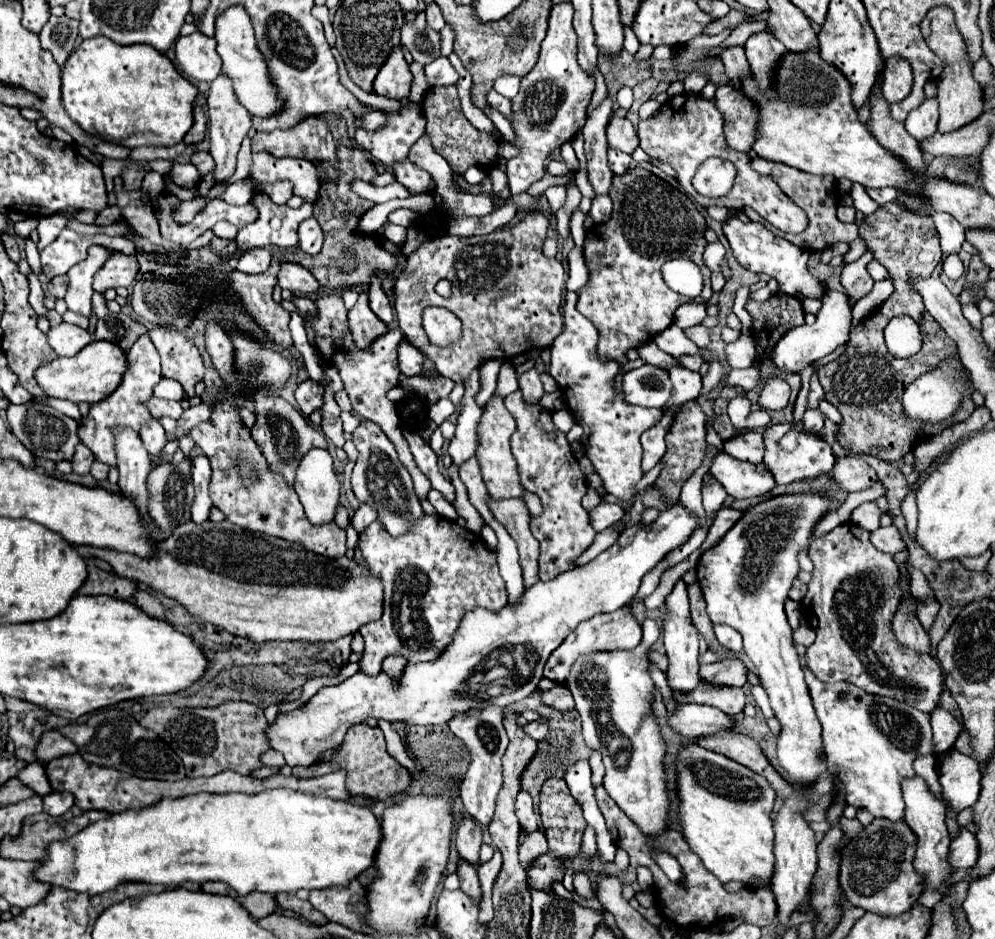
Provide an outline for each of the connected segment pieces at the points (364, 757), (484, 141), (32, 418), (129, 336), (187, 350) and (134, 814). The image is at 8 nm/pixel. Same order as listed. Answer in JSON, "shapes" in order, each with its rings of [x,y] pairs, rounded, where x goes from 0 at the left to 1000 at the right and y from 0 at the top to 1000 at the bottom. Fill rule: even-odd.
{"shapes":[[[[359,771],[355,775],[351,775],[345,792],[339,797],[339,801],[327,809],[327,812],[319,812],[315,816],[298,816],[294,818],[296,826],[305,826],[305,829],[315,829],[315,826],[325,826],[331,824],[339,818],[349,820],[349,841],[355,846],[367,846],[367,848],[375,848],[381,852],[387,852],[391,848],[403,846],[405,841],[409,841],[413,829],[409,818],[405,818],[389,799],[387,799],[387,786],[383,775],[373,775],[369,771]]],[[[457,89],[431,94],[423,113],[425,113],[425,121],[429,126],[429,145],[433,147],[433,155],[441,166],[445,166],[449,170],[449,175],[453,177],[455,183],[465,185],[471,177],[481,177],[481,179],[489,179],[489,181],[495,179],[495,175],[502,168],[499,166],[502,149],[493,143],[477,138],[469,130],[469,126],[463,119],[463,113],[461,113],[461,102],[459,102]]],[[[29,428],[29,430],[21,430],[21,432],[13,432],[11,430],[7,435],[7,449],[9,449],[11,460],[37,488],[49,488],[53,492],[71,490],[73,481],[75,481],[75,475],[79,473],[77,449],[73,445],[53,437],[51,432],[43,432],[43,430],[37,430],[37,428]]],[[[104,313],[93,315],[93,334],[97,337],[97,351],[95,351],[95,362],[110,362],[120,366],[124,373],[130,373],[136,362],[148,354],[148,349],[138,343],[136,339],[120,332],[114,334],[108,330],[108,322]]],[[[154,349],[150,358],[162,379],[164,401],[178,405],[186,419],[196,422],[196,411],[206,398],[206,390],[198,368],[182,354]]],[[[288,839],[266,841],[260,846],[194,846],[184,850],[166,850],[144,863],[126,863],[99,873],[65,897],[49,901],[43,922],[35,927],[35,935],[53,944],[63,944],[75,950],[102,952],[118,946],[124,939],[148,941],[182,941],[220,937],[234,944],[240,954],[250,950],[298,950],[303,946],[347,944],[371,922],[377,920],[383,897],[383,878],[377,867],[353,854],[294,843]]]]}

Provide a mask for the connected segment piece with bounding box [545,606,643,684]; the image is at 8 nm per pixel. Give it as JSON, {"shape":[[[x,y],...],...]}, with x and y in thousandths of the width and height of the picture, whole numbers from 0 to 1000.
{"shape":[[[622,647],[618,652],[612,654],[600,654],[588,662],[584,662],[572,677],[570,682],[552,699],[550,707],[548,707],[548,720],[552,724],[556,724],[558,728],[566,728],[568,726],[568,718],[572,714],[572,709],[584,699],[584,696],[594,696],[594,694],[604,694],[604,692],[620,692],[620,690],[638,690],[644,686],[646,679],[646,669],[642,665],[642,660],[638,658],[638,654],[632,647]]]}

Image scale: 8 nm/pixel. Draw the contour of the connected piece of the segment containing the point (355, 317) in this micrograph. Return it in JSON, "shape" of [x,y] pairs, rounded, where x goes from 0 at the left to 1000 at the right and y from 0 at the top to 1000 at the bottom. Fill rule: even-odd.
{"shape":[[[369,311],[361,313],[361,319],[351,332],[351,351],[359,371],[371,371],[371,366],[375,366],[379,358],[385,358],[389,354],[389,347],[373,332]]]}

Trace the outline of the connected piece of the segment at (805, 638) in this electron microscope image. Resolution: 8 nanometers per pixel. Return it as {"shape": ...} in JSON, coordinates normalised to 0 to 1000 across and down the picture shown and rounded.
{"shape":[[[803,667],[801,671],[797,671],[797,684],[799,686],[813,688],[813,686],[817,686],[817,682],[819,682],[819,673],[811,667]]]}

